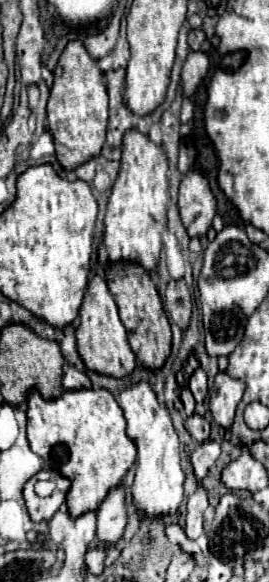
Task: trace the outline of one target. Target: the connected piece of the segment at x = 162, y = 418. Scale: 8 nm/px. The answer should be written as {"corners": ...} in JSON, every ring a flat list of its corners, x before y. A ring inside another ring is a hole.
{"corners":[[141,379,119,393,119,405,123,407,127,419,127,435,135,439,137,445,137,473,133,491,133,503,143,517,161,517,177,511,183,501,183,481,185,475,179,465,179,437,173,429,171,415,167,407,157,399,151,383]]}

